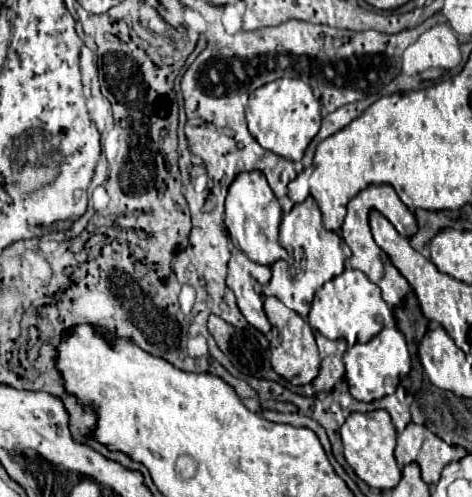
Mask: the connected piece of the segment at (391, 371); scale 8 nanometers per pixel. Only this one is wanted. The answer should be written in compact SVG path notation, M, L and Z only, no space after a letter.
M396 326L385 327L366 344L354 344L344 352L346 366L346 382L350 386L350 394L360 402L374 402L388 394L394 394L400 380L410 372L410 356L406 348L406 340Z

